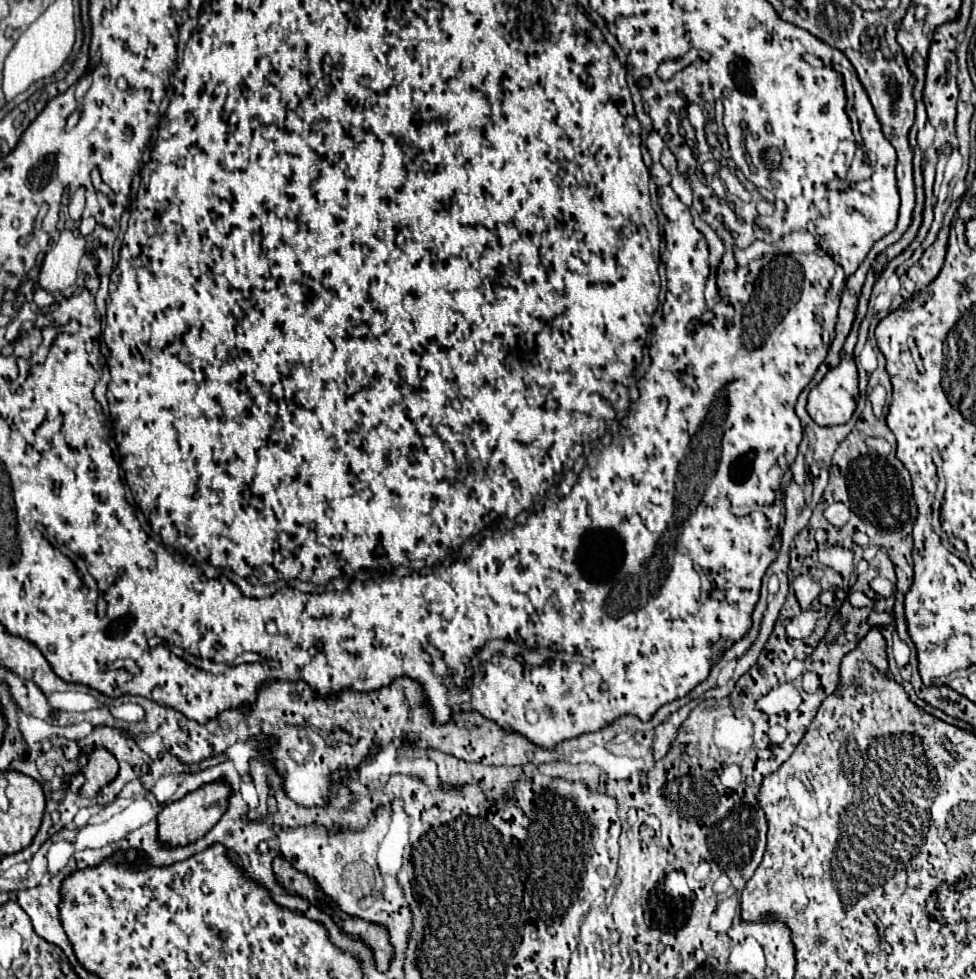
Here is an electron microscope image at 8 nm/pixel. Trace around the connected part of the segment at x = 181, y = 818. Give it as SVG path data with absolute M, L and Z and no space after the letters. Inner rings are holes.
M226 781L206 783L192 793L186 793L180 801L166 805L158 813L158 835L162 835L162 839L166 839L166 843L178 843L178 845L186 845L186 843L192 843L196 839L204 837L218 823L218 819L226 813L230 795L232 795L232 789Z

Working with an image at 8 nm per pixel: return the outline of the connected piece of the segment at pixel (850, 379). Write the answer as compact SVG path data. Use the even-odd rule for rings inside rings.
M848 345L842 347L838 367L810 391L806 409L818 425L842 425L852 417L858 395L858 369Z

